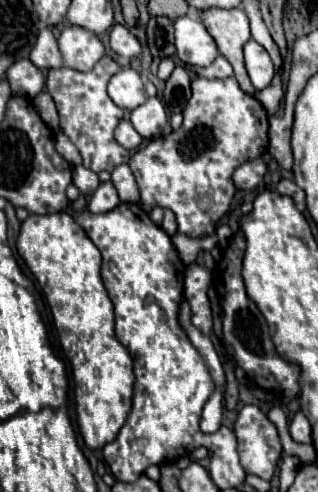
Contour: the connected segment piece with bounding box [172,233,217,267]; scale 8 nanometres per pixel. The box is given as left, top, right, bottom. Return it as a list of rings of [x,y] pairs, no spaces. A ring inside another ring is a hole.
[[[176,233],[172,237],[172,243],[174,243],[182,263],[188,267],[188,265],[192,265],[196,261],[200,251],[212,250],[217,245],[217,238],[215,235],[208,235],[198,239],[198,237],[190,237],[190,235],[184,235],[184,233]]]

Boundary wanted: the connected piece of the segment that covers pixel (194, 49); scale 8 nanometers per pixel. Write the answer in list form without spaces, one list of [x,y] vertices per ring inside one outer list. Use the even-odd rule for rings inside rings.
[[[190,15],[178,17],[174,21],[174,29],[176,29],[176,55],[182,63],[206,67],[216,59],[218,55],[216,43],[200,19],[194,19]]]

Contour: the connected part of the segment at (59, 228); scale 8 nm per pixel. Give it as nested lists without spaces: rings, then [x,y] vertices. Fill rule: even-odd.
[[[68,213],[28,215],[28,219],[20,227],[16,247],[46,295],[60,345],[64,349],[64,355],[70,359],[72,377],[74,377],[76,415],[78,415],[78,427],[84,437],[84,443],[90,449],[104,447],[116,437],[116,433],[126,421],[126,415],[132,405],[134,373],[132,373],[132,359],[128,349],[124,349],[124,345],[120,345],[120,341],[114,335],[114,305],[100,277],[100,265],[102,265],[100,249],[92,243],[86,231]]]

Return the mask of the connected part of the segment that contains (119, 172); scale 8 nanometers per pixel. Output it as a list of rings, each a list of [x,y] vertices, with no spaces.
[[[118,165],[112,173],[112,183],[120,195],[120,201],[124,203],[136,203],[140,199],[140,193],[138,193],[138,185],[134,181],[134,175],[130,171],[128,165]]]

